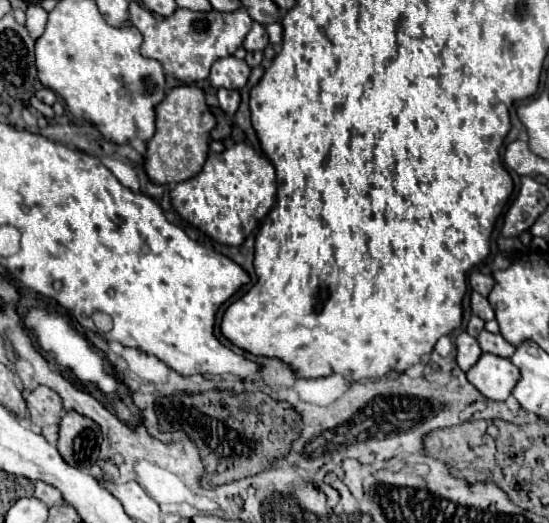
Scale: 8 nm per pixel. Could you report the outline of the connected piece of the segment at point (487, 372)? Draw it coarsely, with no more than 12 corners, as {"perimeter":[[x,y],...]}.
{"perimeter":[[483,353],[467,379],[505,401],[521,375],[509,359]]}

